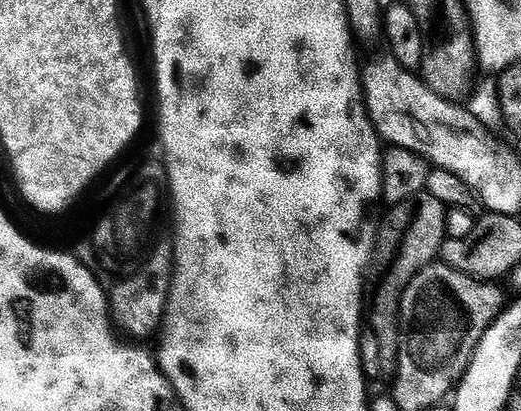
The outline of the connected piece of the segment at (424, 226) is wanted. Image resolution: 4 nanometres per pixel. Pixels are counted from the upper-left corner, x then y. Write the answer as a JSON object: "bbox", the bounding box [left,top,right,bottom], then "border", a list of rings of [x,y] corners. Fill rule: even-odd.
{"bbox":[368,191,448,357],"border":[[[424,191],[418,192],[415,198],[414,217],[411,227],[408,228],[407,235],[401,244],[400,251],[393,261],[389,270],[384,274],[384,281],[380,285],[371,307],[371,317],[368,316],[368,324],[375,342],[375,353],[385,353],[385,341],[393,341],[389,349],[393,349],[393,356],[398,357],[398,343],[400,341],[400,312],[401,299],[408,287],[411,279],[414,278],[419,270],[432,264],[441,253],[442,247],[448,238],[446,233],[446,215],[448,209],[445,205],[430,193]],[[381,329],[393,329],[389,337],[381,337]]]}

